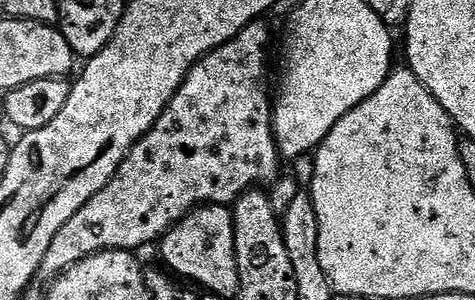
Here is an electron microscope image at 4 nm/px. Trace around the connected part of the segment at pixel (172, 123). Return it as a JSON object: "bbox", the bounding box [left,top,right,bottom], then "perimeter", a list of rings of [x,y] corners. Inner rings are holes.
{"bbox":[35,21,282,284],"perimeter":[[[257,21],[246,29],[242,29],[242,33],[238,33],[230,41],[226,41],[226,45],[214,49],[209,55],[202,56],[193,65],[190,73],[182,81],[178,93],[174,93],[170,105],[166,105],[166,109],[162,115],[156,119],[156,124],[128,150],[128,156],[124,158],[120,167],[114,173],[114,177],[103,189],[98,193],[94,193],[94,197],[90,197],[90,201],[86,201],[86,205],[82,205],[82,209],[78,209],[78,213],[74,213],[74,217],[70,217],[70,221],[66,221],[66,225],[62,225],[62,229],[58,229],[58,234],[54,236],[54,241],[50,241],[50,249],[46,249],[46,257],[42,257],[42,265],[38,269],[35,278],[37,284],[51,284],[52,280],[57,279],[63,271],[70,269],[74,265],[78,265],[78,261],[82,261],[86,257],[98,254],[99,251],[135,252],[137,250],[136,247],[144,247],[147,243],[152,242],[152,244],[155,244],[157,241],[163,239],[164,234],[173,225],[181,223],[196,208],[205,205],[235,204],[236,200],[244,192],[259,188],[261,185],[264,185],[260,183],[266,182],[265,184],[267,184],[281,174],[282,170],[280,170],[280,166],[282,166],[282,160],[280,158],[280,150],[276,147],[276,138],[272,132],[273,100],[270,98],[270,87],[268,91],[268,79],[264,76],[268,71],[268,55],[264,52],[267,47],[268,27],[264,24],[264,21]]]}

